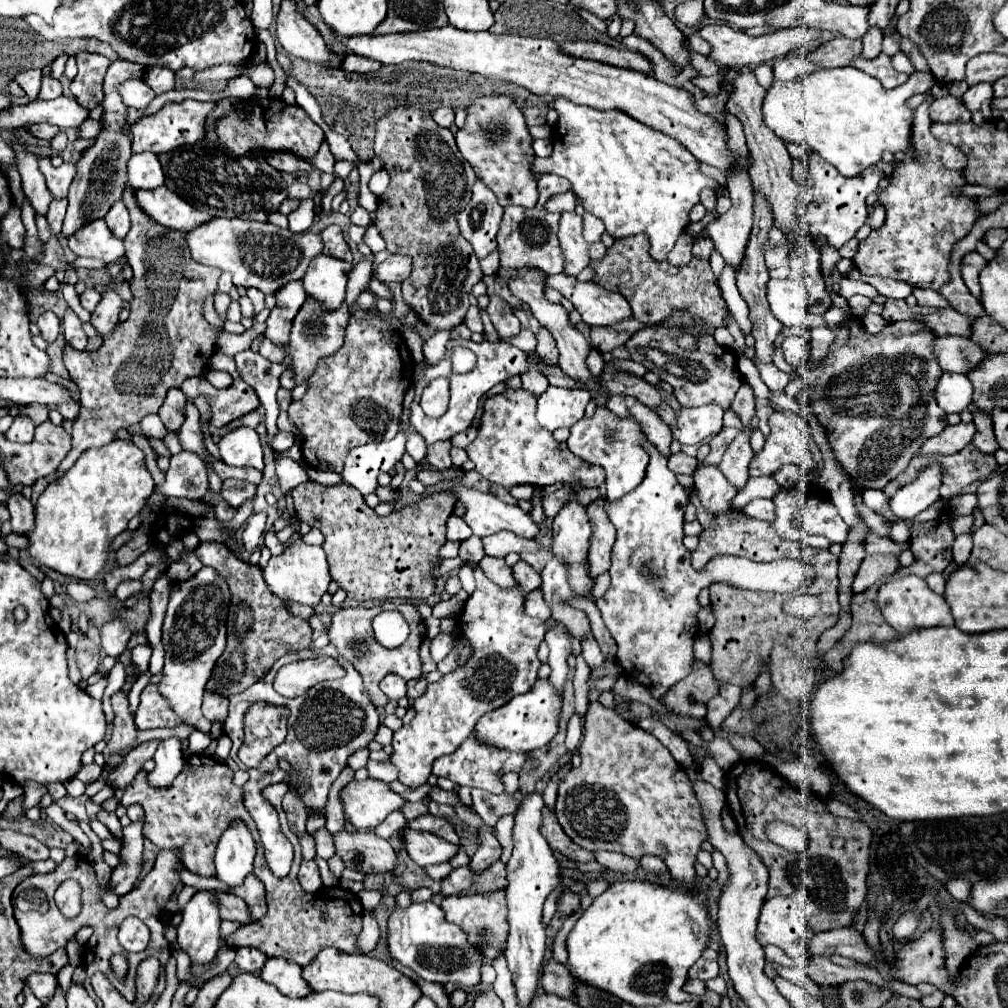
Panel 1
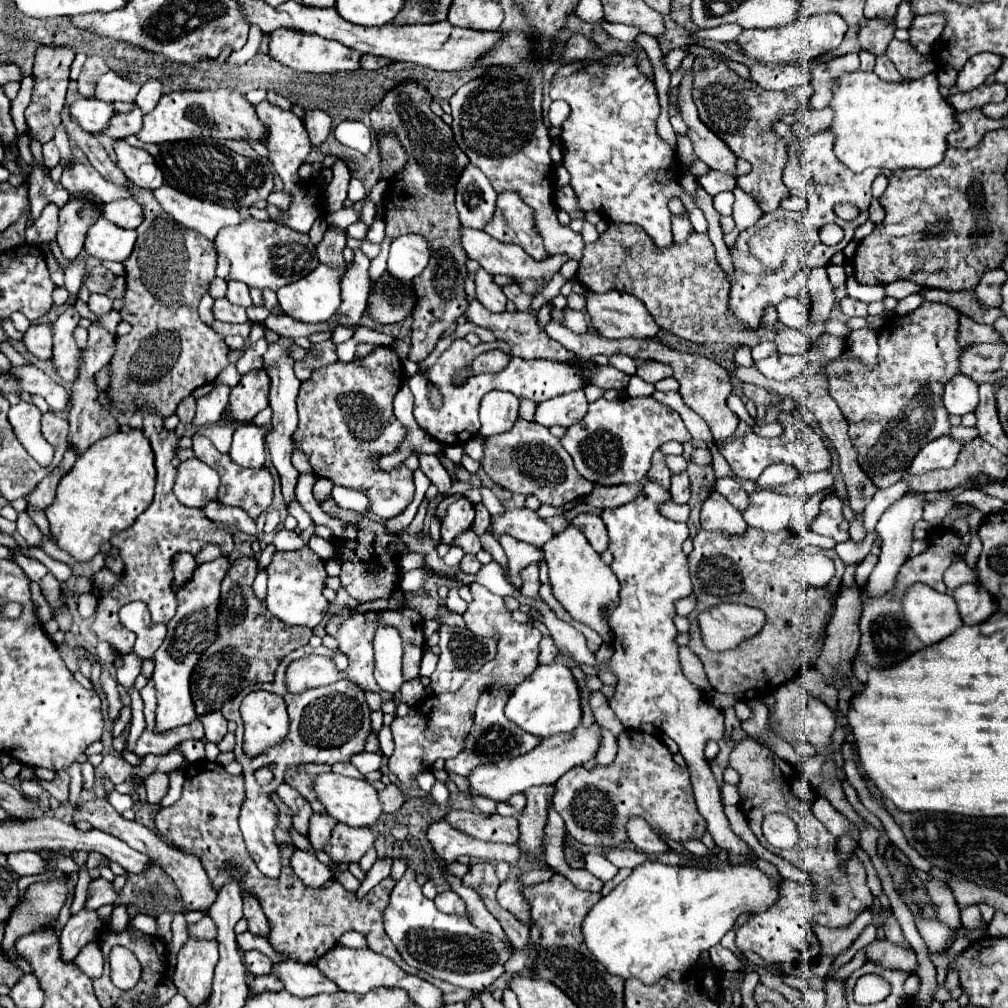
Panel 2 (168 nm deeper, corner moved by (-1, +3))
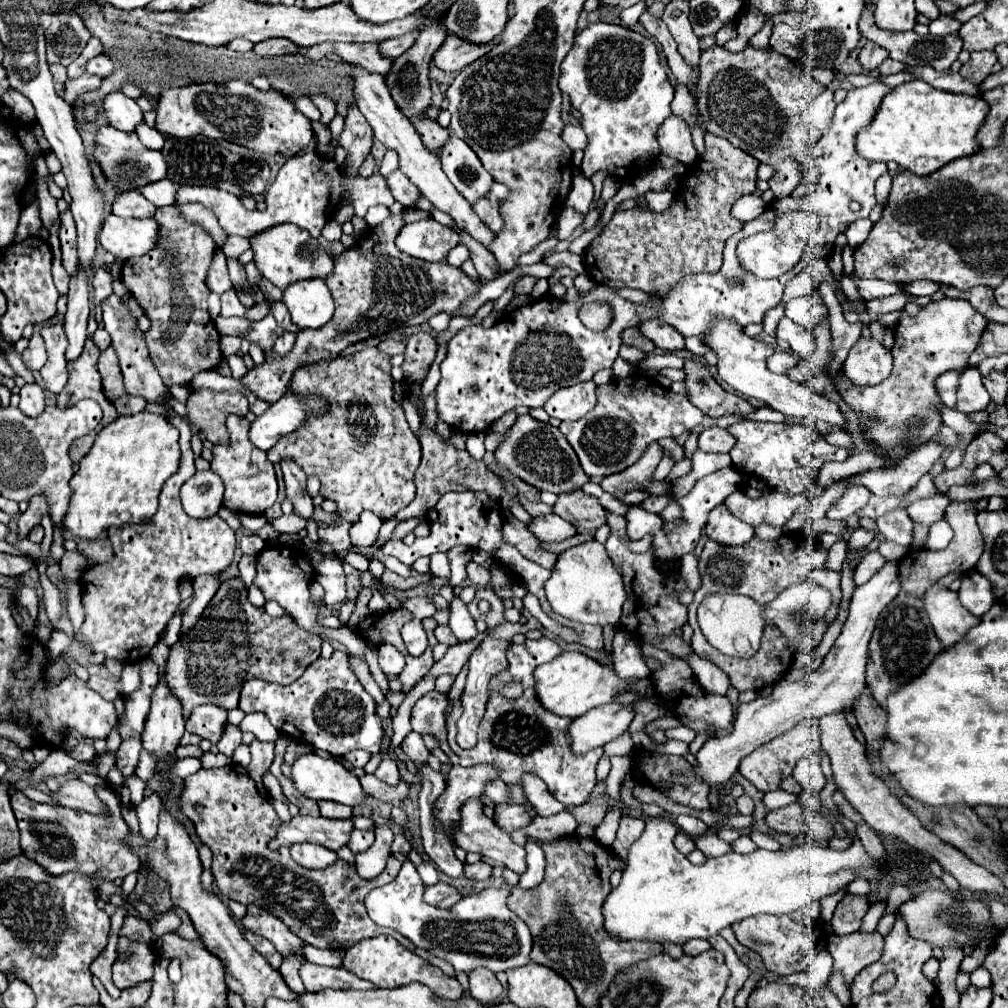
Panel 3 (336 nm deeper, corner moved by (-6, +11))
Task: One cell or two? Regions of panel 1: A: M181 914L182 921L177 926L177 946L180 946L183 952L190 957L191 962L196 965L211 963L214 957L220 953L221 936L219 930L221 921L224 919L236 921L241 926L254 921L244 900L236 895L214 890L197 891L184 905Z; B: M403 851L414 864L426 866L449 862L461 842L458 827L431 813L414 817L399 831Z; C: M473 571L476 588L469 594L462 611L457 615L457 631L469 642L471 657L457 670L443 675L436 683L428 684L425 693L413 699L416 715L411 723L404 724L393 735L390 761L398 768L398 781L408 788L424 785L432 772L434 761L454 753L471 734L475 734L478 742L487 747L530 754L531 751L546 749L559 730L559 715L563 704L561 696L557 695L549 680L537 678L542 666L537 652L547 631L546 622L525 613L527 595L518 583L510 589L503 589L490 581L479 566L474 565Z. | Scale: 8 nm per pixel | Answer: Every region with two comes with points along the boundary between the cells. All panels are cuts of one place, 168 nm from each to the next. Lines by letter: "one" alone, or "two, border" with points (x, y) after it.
A: two, border (216, 891), (218, 913), (222, 920)
B: two, border (406, 826), (433, 832), (458, 845)
C: two, border (537, 678), (528, 690), (516, 694), (504, 704), (486, 712), (473, 726), (473, 733)

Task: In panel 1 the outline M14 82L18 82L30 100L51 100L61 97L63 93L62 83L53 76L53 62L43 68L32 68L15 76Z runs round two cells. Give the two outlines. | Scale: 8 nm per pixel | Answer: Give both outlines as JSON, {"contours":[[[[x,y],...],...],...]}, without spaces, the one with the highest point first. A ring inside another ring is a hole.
{"contours":[[[[50,62],[43,66],[43,78],[40,93],[38,93],[37,99],[51,100],[61,97],[63,93],[62,83],[53,76],[53,62]]],[[[32,68],[16,75],[13,81],[18,82],[30,100],[34,100],[38,97],[38,93],[40,93],[42,78],[42,68]]]]}

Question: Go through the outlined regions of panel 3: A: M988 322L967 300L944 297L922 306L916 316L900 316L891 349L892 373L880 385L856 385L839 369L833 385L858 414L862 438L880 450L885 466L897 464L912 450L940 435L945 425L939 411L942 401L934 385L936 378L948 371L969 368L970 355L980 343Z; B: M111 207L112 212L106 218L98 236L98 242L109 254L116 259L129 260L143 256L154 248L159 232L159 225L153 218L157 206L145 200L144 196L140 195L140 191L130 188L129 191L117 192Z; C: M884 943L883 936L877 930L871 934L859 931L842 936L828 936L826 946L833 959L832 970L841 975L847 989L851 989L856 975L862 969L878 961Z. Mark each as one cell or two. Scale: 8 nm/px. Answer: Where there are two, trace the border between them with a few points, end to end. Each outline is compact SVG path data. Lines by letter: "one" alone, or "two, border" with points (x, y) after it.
A: one
B: two, border (111, 213), (124, 218), (152, 217)
C: one

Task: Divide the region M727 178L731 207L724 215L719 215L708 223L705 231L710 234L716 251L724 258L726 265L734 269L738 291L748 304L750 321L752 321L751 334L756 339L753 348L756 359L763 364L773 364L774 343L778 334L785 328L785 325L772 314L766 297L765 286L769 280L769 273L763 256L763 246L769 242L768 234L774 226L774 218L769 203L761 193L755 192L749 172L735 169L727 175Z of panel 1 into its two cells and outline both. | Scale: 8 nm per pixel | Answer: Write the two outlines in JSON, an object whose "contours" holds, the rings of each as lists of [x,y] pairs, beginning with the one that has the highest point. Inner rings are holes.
{"contours":[[[[743,169],[732,170],[731,173],[727,175],[727,178],[731,207],[724,215],[719,215],[718,218],[714,218],[714,221],[708,223],[708,225],[705,226],[705,231],[710,234],[716,251],[724,258],[726,265],[732,267],[734,272],[737,272],[739,264],[743,261],[748,238],[751,235],[754,225],[753,205],[755,190],[750,180],[749,172]]],[[[755,192],[754,205],[753,205],[753,217],[754,225],[752,232],[748,238],[745,254],[743,255],[743,261],[739,264],[737,272],[735,272],[736,285],[740,295],[744,301],[748,304],[750,321],[752,321],[752,335],[756,339],[754,343],[755,357],[760,363],[773,364],[773,358],[775,357],[775,341],[778,334],[783,332],[785,325],[782,324],[772,311],[766,297],[766,282],[768,279],[768,269],[766,268],[765,258],[763,256],[763,246],[766,246],[766,242],[769,242],[769,231],[774,226],[774,218],[772,216],[772,210],[769,203],[761,195],[761,193]]]]}

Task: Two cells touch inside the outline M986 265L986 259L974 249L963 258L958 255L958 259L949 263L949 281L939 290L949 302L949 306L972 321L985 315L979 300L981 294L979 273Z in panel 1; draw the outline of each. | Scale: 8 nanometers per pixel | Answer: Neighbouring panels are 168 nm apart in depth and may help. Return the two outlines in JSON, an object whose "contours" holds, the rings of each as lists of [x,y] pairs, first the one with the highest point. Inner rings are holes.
{"contours":[[[[972,249],[961,258],[961,276],[971,295],[980,298],[981,287],[979,283],[979,273],[986,267],[987,262],[980,253]]],[[[958,255],[958,259],[949,263],[949,272],[949,281],[942,285],[939,290],[949,302],[949,306],[952,306],[958,313],[971,318],[972,321],[977,317],[984,316],[984,308],[982,308],[979,298],[971,295],[970,290],[962,280],[960,255]]]]}

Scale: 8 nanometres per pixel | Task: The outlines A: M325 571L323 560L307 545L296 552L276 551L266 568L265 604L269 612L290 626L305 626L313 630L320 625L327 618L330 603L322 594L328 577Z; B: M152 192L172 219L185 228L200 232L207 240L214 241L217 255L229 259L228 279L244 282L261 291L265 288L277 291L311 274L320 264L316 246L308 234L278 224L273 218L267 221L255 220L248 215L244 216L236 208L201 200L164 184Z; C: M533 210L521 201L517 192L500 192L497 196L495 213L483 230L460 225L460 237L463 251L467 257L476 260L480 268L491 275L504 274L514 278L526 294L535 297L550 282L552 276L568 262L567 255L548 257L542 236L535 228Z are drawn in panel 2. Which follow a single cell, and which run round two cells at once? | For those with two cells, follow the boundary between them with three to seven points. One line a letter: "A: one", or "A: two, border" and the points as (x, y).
A: one
B: two, border (245, 216), (238, 224), (226, 225), (215, 236), (214, 240)
C: two, border (483, 231), (504, 243), (518, 245), (532, 258), (540, 260), (547, 257)

